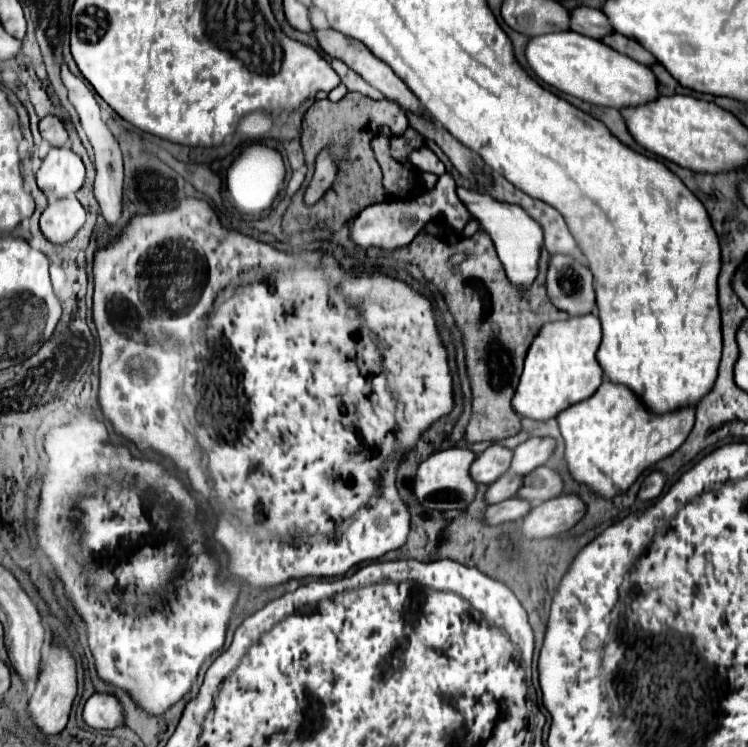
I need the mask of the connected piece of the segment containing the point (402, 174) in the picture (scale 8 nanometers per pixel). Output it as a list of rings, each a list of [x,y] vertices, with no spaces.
[[[408,128],[402,136],[376,136],[370,144],[384,174],[384,188],[392,194],[392,198],[410,198],[420,188],[420,182],[414,172],[416,168],[408,162],[408,152],[424,146],[424,138],[414,128]]]

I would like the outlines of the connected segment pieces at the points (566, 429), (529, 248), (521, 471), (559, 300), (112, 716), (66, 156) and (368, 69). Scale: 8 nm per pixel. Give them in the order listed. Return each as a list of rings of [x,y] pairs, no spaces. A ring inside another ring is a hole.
[[[602,382],[592,398],[560,412],[558,426],[564,438],[564,460],[570,476],[578,484],[588,486],[598,498],[612,500],[626,492],[644,470],[684,444],[694,426],[694,408],[650,414],[628,388]]]
[[[458,188],[456,192],[460,200],[466,204],[466,208],[470,210],[470,214],[480,222],[480,228],[490,234],[510,284],[520,294],[526,292],[538,276],[540,250],[544,246],[544,230],[540,228],[540,224],[536,224],[536,220],[532,220],[532,216],[528,216],[528,212],[524,212],[524,208],[520,208],[518,204],[504,204],[482,192],[472,192],[466,188]]]
[[[528,438],[514,450],[514,458],[510,462],[508,472],[516,476],[526,476],[538,466],[546,464],[550,454],[554,452],[554,440],[552,438]]]
[[[552,256],[546,286],[552,304],[570,316],[586,316],[596,306],[592,272],[574,258]]]
[[[92,694],[84,704],[82,718],[90,728],[112,730],[122,724],[122,706],[110,694]]]
[[[52,148],[36,172],[36,182],[50,200],[74,196],[84,184],[84,164],[70,148]]]
[[[322,28],[322,30],[316,30],[314,34],[316,34],[318,44],[322,46],[322,50],[324,50],[326,54],[330,54],[332,58],[342,60],[348,68],[352,68],[354,72],[358,72],[368,84],[372,84],[374,88],[378,88],[388,100],[394,100],[396,104],[400,104],[400,106],[404,106],[404,108],[408,108],[408,110],[412,110],[412,112],[416,112],[416,110],[420,108],[418,98],[408,90],[408,86],[392,72],[392,68],[390,68],[388,64],[384,64],[382,60],[378,60],[362,42],[358,42],[358,40],[354,40],[354,38],[348,38],[348,36],[340,34],[340,32],[332,30],[332,28]]]

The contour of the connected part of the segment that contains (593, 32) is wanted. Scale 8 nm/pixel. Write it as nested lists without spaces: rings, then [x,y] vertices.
[[[576,6],[570,10],[570,30],[600,40],[602,36],[612,32],[612,26],[600,10],[588,6]]]

